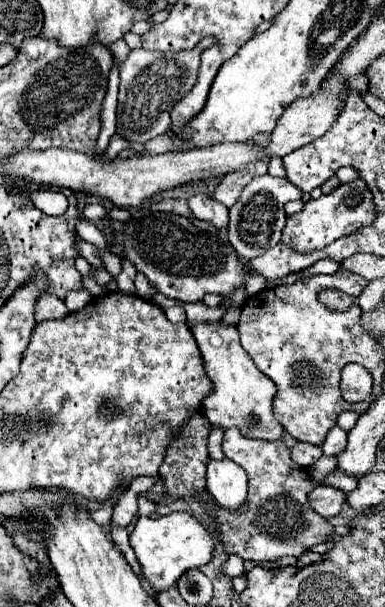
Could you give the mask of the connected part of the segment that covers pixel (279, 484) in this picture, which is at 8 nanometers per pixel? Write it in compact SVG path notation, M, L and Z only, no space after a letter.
M231 427L223 435L223 453L225 453L227 459L235 461L239 467L243 467L247 477L249 477L247 499L245 499L243 507L239 507L237 511L227 511L219 505L213 507L213 505L207 503L207 513L217 523L217 529L221 533L221 541L223 541L223 549L225 549L227 555L239 555L241 559L245 559L245 561L249 559L249 561L255 561L255 563L277 561L279 557L285 557L285 555L301 557L305 551L309 551L309 547L323 543L325 537L331 535L333 525L327 519L319 517L309 507L309 501L307 501L307 493L315 485L311 481L307 481L307 471L291 461L289 449L285 447L283 441L259 441L259 439L243 437L237 427Z

